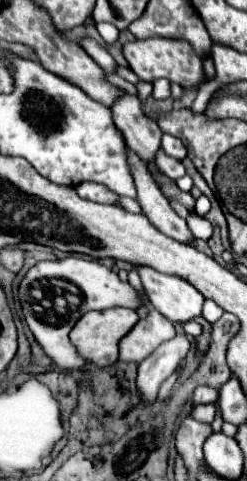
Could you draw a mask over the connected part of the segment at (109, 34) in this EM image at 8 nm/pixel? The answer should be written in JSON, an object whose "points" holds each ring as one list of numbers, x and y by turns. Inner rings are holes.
{"points":[[97,23,97,31,101,33,101,37,107,41,107,43,115,43,117,37,119,37,119,29,111,23]]}

